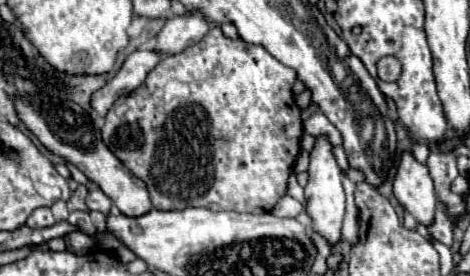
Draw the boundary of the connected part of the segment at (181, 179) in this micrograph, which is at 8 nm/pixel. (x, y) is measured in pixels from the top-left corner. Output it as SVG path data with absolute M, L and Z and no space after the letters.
M213 27L199 43L181 53L165 55L149 71L143 85L107 111L101 129L103 143L147 183L155 209L205 207L211 211L269 213L287 193L289 175L301 153L303 119L293 97L295 81L297 73L273 59L261 45L249 45L243 39L233 41L219 27Z

